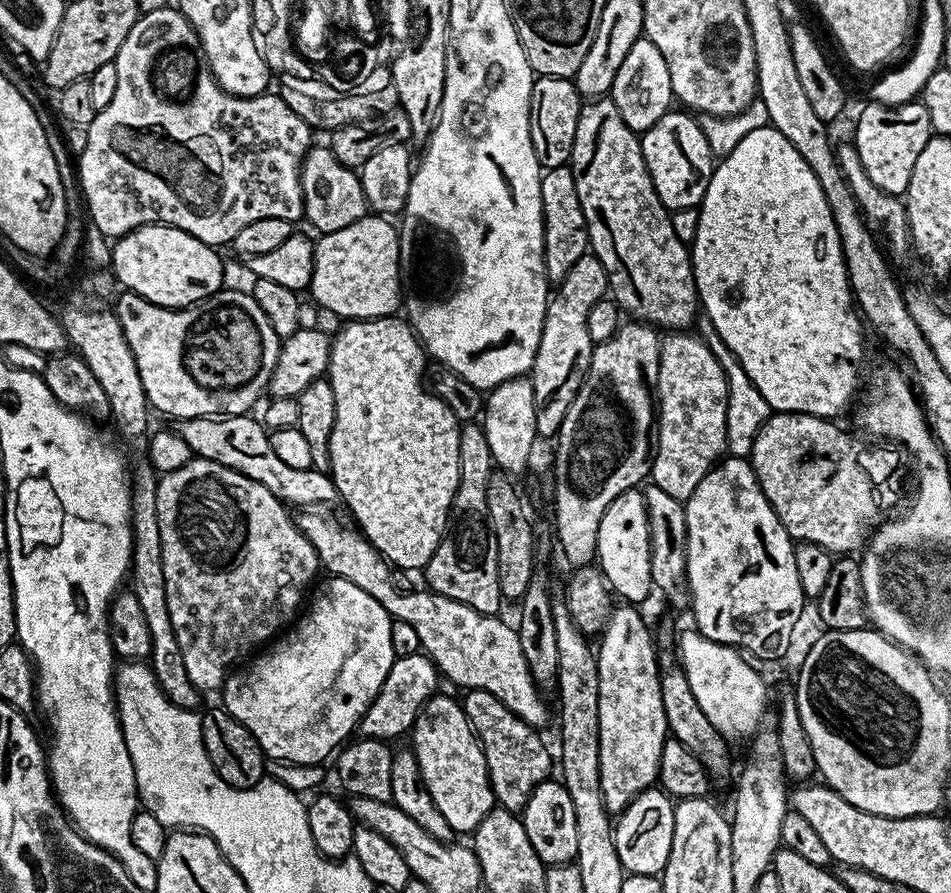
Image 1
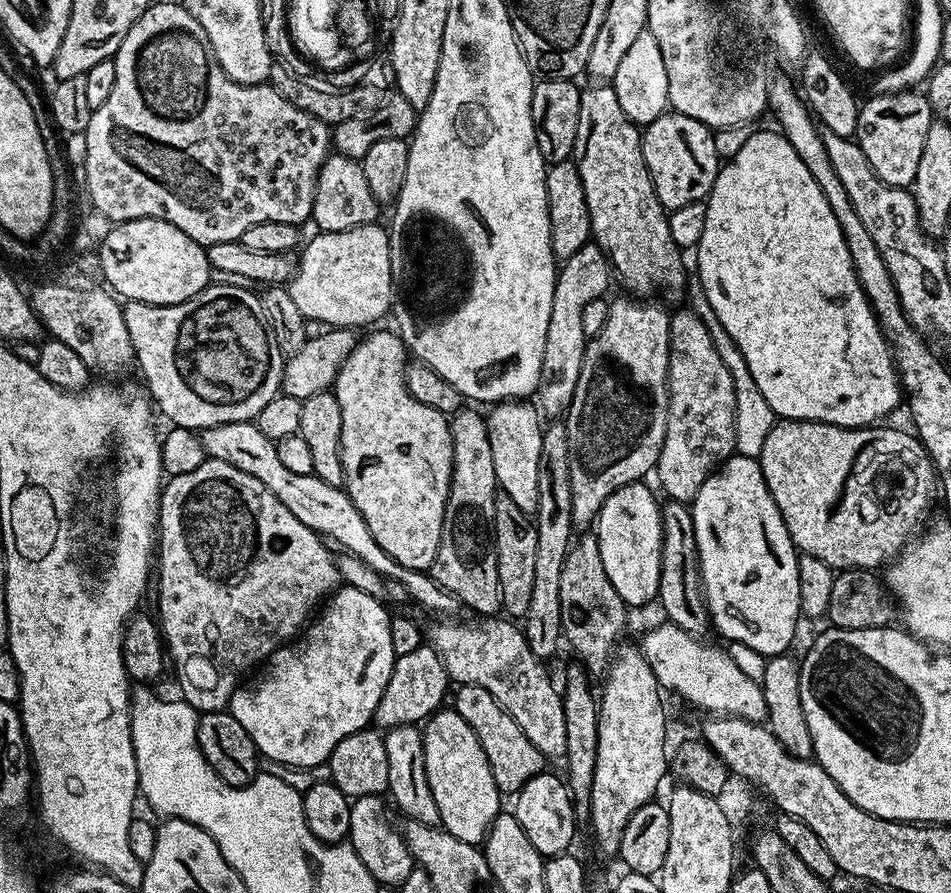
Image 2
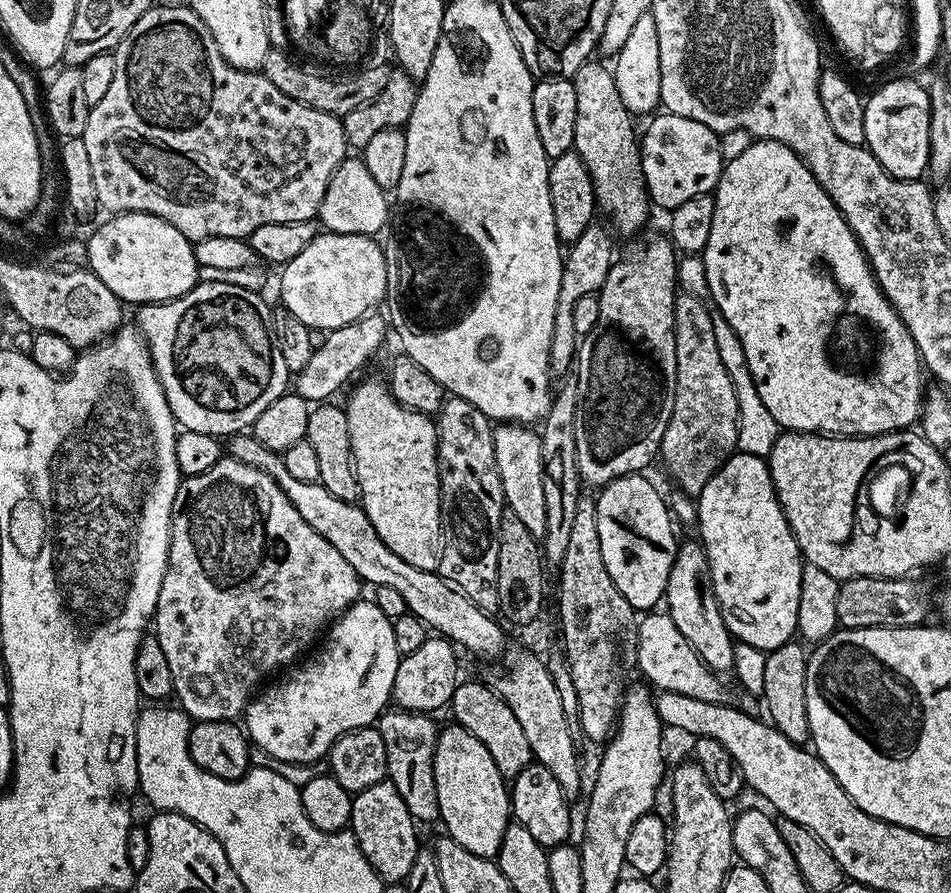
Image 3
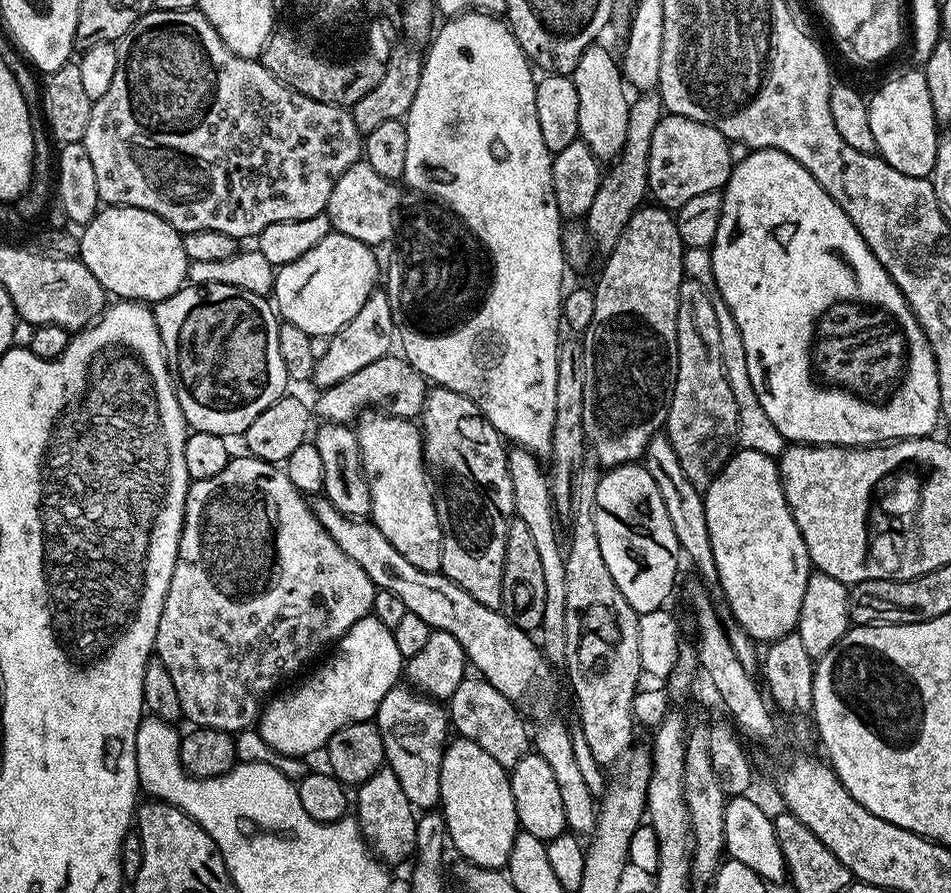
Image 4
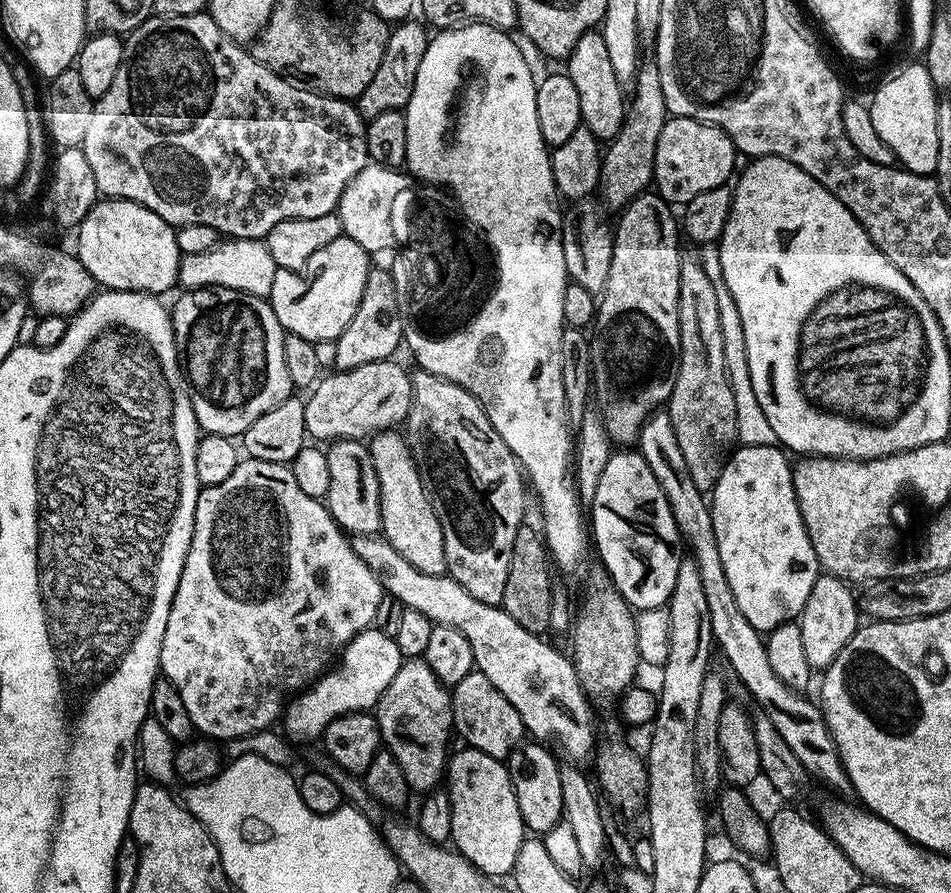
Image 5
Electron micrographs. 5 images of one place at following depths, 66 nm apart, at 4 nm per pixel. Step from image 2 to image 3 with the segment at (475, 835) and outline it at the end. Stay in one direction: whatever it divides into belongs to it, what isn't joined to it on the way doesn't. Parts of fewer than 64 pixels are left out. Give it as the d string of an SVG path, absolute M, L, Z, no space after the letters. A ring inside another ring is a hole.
M459 724L441 727L434 750L434 786L438 790L438 810L443 831L466 846L470 854L495 857L500 851L502 834L510 823L510 788L506 777L494 766L490 750Z

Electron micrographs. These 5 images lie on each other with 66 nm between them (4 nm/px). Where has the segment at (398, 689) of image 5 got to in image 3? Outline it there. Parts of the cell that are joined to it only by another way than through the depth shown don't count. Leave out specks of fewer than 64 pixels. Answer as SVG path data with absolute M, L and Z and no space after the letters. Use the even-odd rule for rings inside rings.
M388 710L378 721L382 742L386 742L387 779L398 786L398 794L402 794L406 810L410 810L412 819L417 822L440 820L438 790L434 786L434 750L438 724L432 720L435 719L431 715L422 712Z

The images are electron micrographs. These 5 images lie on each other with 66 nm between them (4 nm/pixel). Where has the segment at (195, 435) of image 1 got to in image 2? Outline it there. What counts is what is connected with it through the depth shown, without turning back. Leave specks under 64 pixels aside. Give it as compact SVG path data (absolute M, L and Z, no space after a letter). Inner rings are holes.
M243 420L226 422L222 426L210 426L203 429L199 437L205 457L218 462L230 462L230 466L250 474L250 478L258 478L258 482L262 482L262 486L266 486L266 490L270 490L270 494L274 494L274 498L278 498L278 502L282 502L282 506L286 506L286 510L290 510L290 514L294 514L294 518L298 518L302 526L327 538L333 545L341 544L347 555L356 556L362 562L366 562L366 566L370 566L370 570L374 570L379 576L389 581L397 580L422 607L429 608L432 612L440 612L436 614L452 614L448 612L458 608L456 597L437 580L433 580L427 571L419 572L394 562L394 558L390 558L390 554L386 554L386 550L382 550L378 542L374 542L374 534L370 534L366 518L358 514L358 506L354 506L354 502L343 488L330 486L330 482L322 482L322 478L312 474L293 474L278 459L276 441L266 438L266 434L258 430L255 422Z

